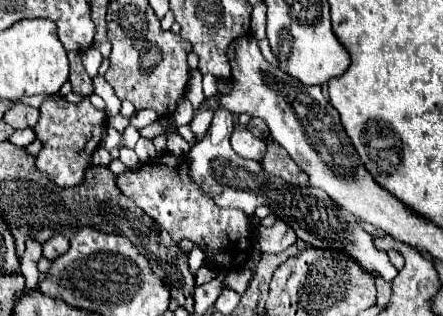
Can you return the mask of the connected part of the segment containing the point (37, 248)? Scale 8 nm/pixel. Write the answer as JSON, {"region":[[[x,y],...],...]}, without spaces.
{"region":[[[29,236],[29,244],[21,256],[21,272],[25,276],[25,290],[37,288],[39,280],[39,270],[37,270],[37,260],[41,258],[41,244]]]}

